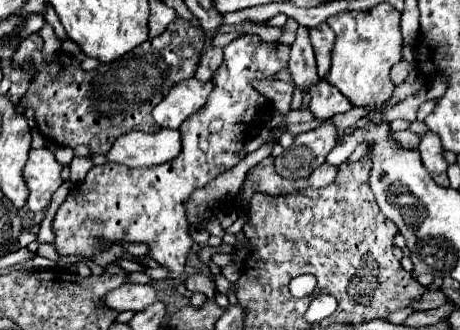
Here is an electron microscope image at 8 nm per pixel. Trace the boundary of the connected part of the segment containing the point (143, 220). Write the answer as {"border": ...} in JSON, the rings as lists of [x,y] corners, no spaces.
{"border":[[[241,35],[239,39],[225,45],[223,53],[225,57],[221,67],[215,71],[213,91],[211,97],[207,99],[207,105],[203,105],[199,113],[193,113],[181,125],[183,149],[175,159],[149,169],[131,169],[119,163],[105,163],[101,167],[93,167],[87,173],[85,181],[71,189],[71,193],[67,195],[67,199],[63,201],[63,205],[57,209],[53,217],[55,249],[59,255],[95,255],[101,253],[105,245],[113,245],[115,241],[147,243],[151,247],[153,259],[169,269],[169,277],[171,279],[181,277],[187,255],[191,253],[193,247],[193,237],[189,233],[191,223],[187,221],[187,199],[195,189],[205,187],[217,175],[233,169],[239,161],[247,157],[245,151],[247,135],[261,123],[263,113],[269,109],[271,103],[267,101],[267,97],[263,97],[263,93],[255,91],[253,81],[277,79],[277,73],[287,67],[291,51],[289,45],[283,43],[267,43],[257,35]]]}

